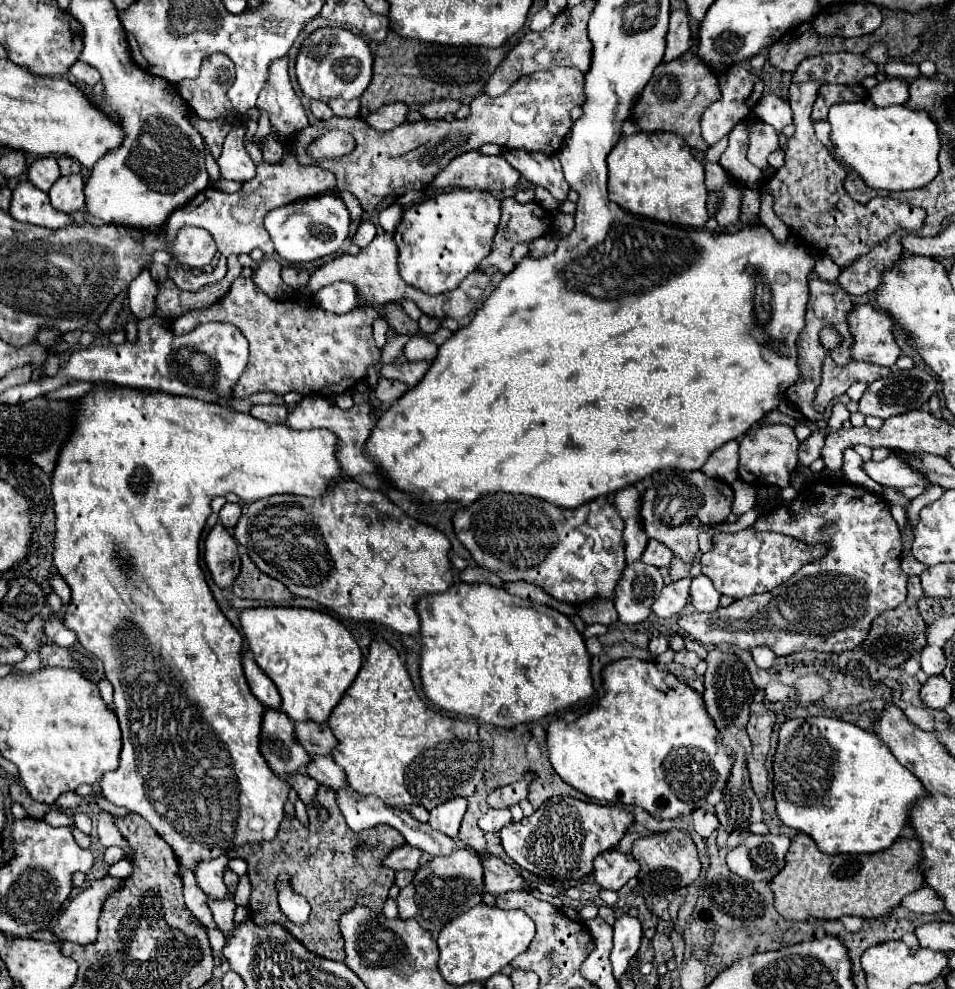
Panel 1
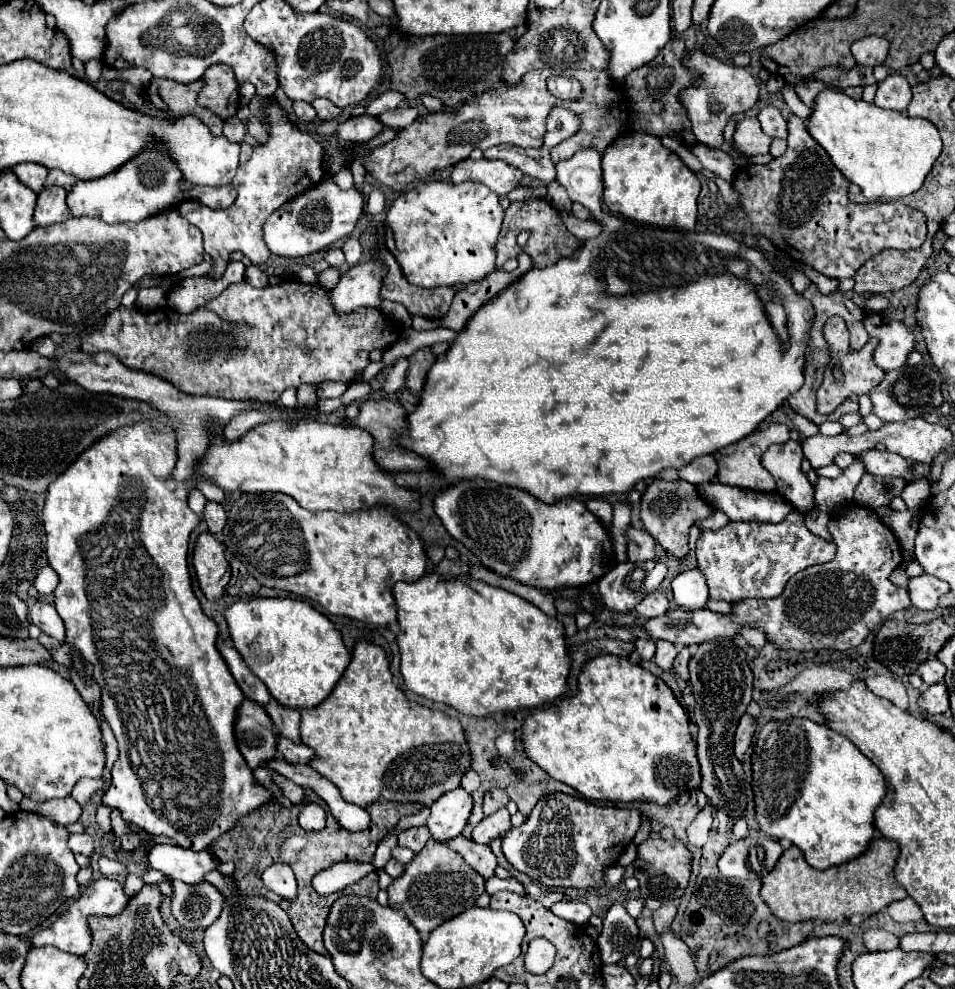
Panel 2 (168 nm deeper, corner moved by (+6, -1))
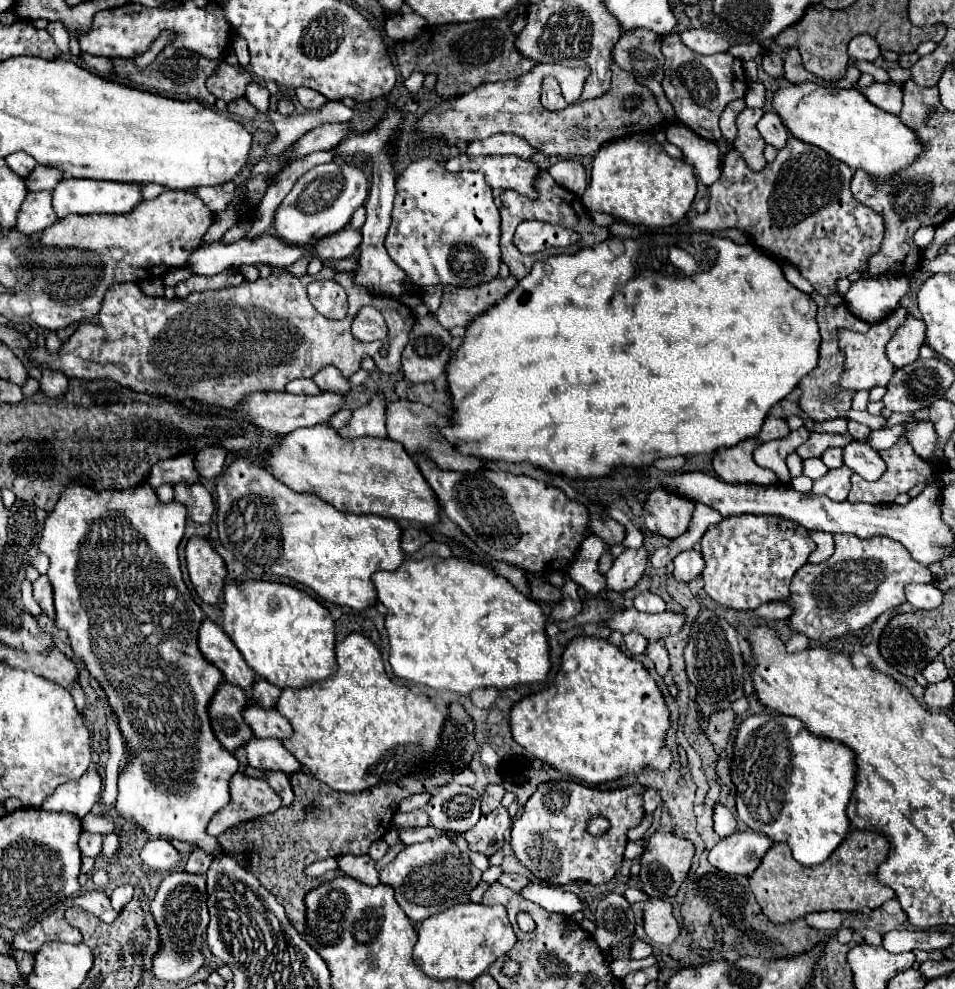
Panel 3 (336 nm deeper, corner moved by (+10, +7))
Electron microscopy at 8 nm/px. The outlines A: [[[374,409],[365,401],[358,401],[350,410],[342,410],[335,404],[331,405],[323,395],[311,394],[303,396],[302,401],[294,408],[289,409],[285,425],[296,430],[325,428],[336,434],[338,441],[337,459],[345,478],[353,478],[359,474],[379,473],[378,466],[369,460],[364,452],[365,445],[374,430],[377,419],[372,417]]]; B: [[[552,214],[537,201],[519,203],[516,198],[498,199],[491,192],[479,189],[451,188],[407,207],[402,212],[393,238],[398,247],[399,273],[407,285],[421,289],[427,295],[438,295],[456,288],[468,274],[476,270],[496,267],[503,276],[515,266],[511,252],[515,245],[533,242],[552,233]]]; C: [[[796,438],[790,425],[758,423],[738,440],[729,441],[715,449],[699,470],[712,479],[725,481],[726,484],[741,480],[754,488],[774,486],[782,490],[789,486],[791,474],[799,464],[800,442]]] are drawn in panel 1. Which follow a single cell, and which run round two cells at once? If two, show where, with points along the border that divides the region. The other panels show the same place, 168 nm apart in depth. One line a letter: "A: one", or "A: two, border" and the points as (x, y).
A: one
B: two, border (502, 200), (500, 203), (500, 218), (493, 236), (491, 249), (478, 265), (479, 269)
C: two, border (738, 440), (736, 471), (739, 479)

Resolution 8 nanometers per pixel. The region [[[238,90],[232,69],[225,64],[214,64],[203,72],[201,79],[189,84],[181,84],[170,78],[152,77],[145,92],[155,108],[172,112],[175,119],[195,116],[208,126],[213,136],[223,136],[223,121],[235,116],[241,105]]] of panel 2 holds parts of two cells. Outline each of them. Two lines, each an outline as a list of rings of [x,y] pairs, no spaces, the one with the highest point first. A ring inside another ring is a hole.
[[[214,64],[203,72],[201,79],[203,86],[197,96],[198,105],[211,110],[222,121],[235,116],[241,104],[232,69],[225,64]]]
[[[152,77],[145,92],[155,108],[172,112],[175,119],[195,116],[208,126],[213,136],[223,136],[224,122],[221,118],[197,103],[197,96],[202,86],[202,79],[189,84],[181,84],[170,78]]]

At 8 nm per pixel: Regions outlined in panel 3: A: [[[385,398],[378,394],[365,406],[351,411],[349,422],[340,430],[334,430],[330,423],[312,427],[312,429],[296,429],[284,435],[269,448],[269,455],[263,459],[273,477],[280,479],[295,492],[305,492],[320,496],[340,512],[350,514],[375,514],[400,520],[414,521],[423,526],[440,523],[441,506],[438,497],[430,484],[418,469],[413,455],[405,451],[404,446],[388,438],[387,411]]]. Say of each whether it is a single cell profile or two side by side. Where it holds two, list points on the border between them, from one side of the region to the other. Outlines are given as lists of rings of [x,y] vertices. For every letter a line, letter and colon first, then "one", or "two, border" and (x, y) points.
A: two, border (337, 430), (337, 434), (346, 440), (365, 436), (387, 438)

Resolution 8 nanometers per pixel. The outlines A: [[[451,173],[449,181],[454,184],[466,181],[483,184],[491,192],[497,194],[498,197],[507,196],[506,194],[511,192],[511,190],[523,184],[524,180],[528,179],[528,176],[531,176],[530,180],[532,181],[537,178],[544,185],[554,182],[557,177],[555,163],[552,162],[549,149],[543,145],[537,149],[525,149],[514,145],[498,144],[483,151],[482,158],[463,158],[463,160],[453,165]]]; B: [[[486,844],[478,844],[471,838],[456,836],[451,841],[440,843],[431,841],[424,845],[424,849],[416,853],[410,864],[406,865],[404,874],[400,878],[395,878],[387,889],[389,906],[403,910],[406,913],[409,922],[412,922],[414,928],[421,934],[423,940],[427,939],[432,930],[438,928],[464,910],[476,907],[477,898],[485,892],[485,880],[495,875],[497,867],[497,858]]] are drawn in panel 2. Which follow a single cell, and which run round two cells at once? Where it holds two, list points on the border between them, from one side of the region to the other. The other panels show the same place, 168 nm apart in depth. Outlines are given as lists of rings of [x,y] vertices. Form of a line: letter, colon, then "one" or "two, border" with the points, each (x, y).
A: two, border (482, 157), (502, 159), (513, 165), (525, 178)
B: two, border (444, 844), (456, 851), (484, 881)

